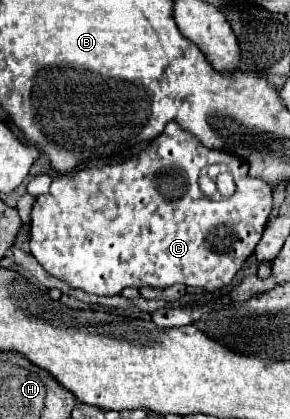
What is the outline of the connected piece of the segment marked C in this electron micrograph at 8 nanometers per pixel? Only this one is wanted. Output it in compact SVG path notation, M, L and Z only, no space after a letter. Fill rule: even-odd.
M168 123L168 125L166 125L166 127L164 127L164 131L162 131L162 135L158 135L158 139L154 139L154 143L150 143L150 145L148 145L148 147L146 147L146 149L142 149L142 151L140 151L140 153L138 153L138 155L132 155L132 157L126 157L126 159L122 159L122 161L118 161L118 162L115 162L115 161L114 161L114 162L112 162L112 161L110 161L110 160L108 160L108 159L107 159L107 160L104 160L104 161L98 161L98 163L97 163L97 164L98 164L98 165L97 165L97 166L93 166L93 167L90 167L90 166L89 166L89 164L90 164L90 163L91 163L91 162L92 162L92 161L90 161L90 162L87 162L87 163L85 163L85 164L83 164L83 165L81 165L81 167L80 167L80 166L79 166L79 167L78 167L78 172L77 172L77 167L76 167L76 169L75 169L75 170L74 170L74 172L72 172L72 173L68 173L68 175L58 175L58 173L56 173L56 175L54 175L54 179L52 179L52 185L50 185L50 191L48 191L48 193L46 193L46 195L38 195L38 197L36 197L36 201L34 201L34 207L32 207L32 223L30 223L30 235L32 235L32 237L30 237L30 253L32 253L32 255L34 255L34 257L36 257L36 259L38 259L38 263L40 263L40 265L42 265L42 267L44 267L44 269L46 269L46 271L48 271L48 273L50 273L50 275L54 275L54 277L58 277L58 279L60 279L60 281L66 281L66 283L68 283L68 285L72 285L72 287L78 287L78 289L84 289L84 291L88 291L88 293L94 293L94 295L118 295L118 293L120 293L120 291L122 291L122 289L124 289L124 287L138 287L138 289L142 289L142 287L172 287L172 285L176 285L176 283L182 283L182 285L192 285L192 287L202 287L202 289L206 289L206 291L218 291L218 289L222 289L222 287L226 287L226 285L228 285L228 283L230 283L230 281L232 281L232 277L234 277L234 275L236 275L236 273L238 273L238 269L240 269L240 267L242 267L242 263L244 263L244 261L246 261L246 259L248 259L248 257L250 257L250 255L252 255L252 253L254 253L254 247L256 247L256 245L258 245L258 241L260 241L260 239L262 239L262 231L264 231L264 227L266 227L266 221L268 221L268 217L270 217L270 213L272 213L272 205L274 205L274 201L272 201L272 189L270 189L270 185L268 185L268 183L266 183L266 181L262 181L262 179L258 179L258 177L250 177L250 175L248 175L248 161L246 161L246 159L242 159L242 157L238 157L238 155L234 155L234 153L228 153L228 151L222 151L222 149L208 149L208 147L204 147L204 145L202 145L202 143L198 143L198 139L194 139L194 135L190 135L190 133L188 133L188 131L182 131L182 127L178 127L178 123ZM214 157L216 157L216 163L222 163L222 165L226 165L226 167L228 167L228 171L230 171L230 173L232 173L232 177L234 177L234 183L236 183L236 191L234 191L234 195L232 195L232 197L228 197L228 199L222 199L222 201L212 201L212 199L210 199L210 197L206 197L206 195L204 195L204 193L202 193L202 191L200 191L200 187L198 187L198 177L200 177L200 171L202 171L202 169L204 169L204 167L208 167L208 165L212 165L212 163L214 163Z

